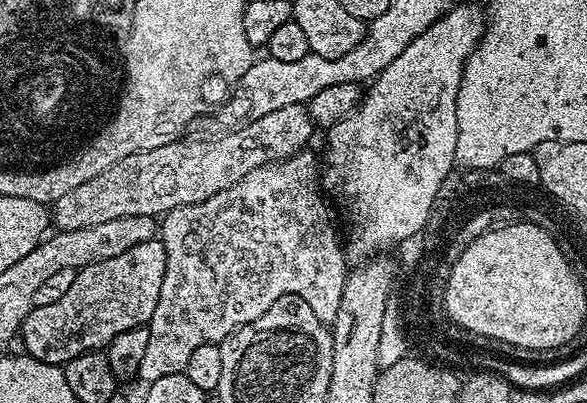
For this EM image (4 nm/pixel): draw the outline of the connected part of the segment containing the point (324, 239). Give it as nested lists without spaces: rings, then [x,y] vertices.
[[[300,149],[298,154],[294,154],[292,158],[284,158],[282,162],[269,162],[267,165],[257,168],[253,172],[249,172],[249,176],[245,176],[241,180],[237,180],[237,184],[233,184],[229,188],[225,188],[225,192],[217,192],[217,196],[209,196],[209,200],[201,200],[201,204],[193,204],[192,206],[182,206],[181,208],[173,208],[168,214],[162,215],[161,218],[161,241],[165,248],[165,280],[161,280],[161,296],[157,296],[157,308],[153,308],[153,316],[151,321],[147,323],[149,328],[149,340],[145,344],[145,356],[141,359],[141,368],[139,369],[137,378],[138,381],[143,381],[143,384],[150,384],[161,380],[161,376],[173,376],[174,374],[184,373],[189,364],[189,355],[196,350],[201,348],[201,344],[209,344],[210,342],[219,344],[222,343],[223,339],[227,338],[234,330],[240,330],[245,324],[249,324],[257,316],[261,316],[273,305],[277,300],[281,300],[281,296],[286,294],[296,294],[301,300],[305,300],[305,304],[309,304],[309,308],[313,308],[313,313],[317,315],[322,322],[331,324],[334,323],[337,312],[341,308],[341,292],[345,288],[347,283],[347,275],[349,273],[349,259],[345,253],[344,243],[341,241],[341,234],[335,231],[335,222],[331,219],[331,214],[327,211],[329,207],[328,199],[325,197],[324,191],[320,189],[321,186],[321,166],[315,158],[310,154],[310,149]]]

